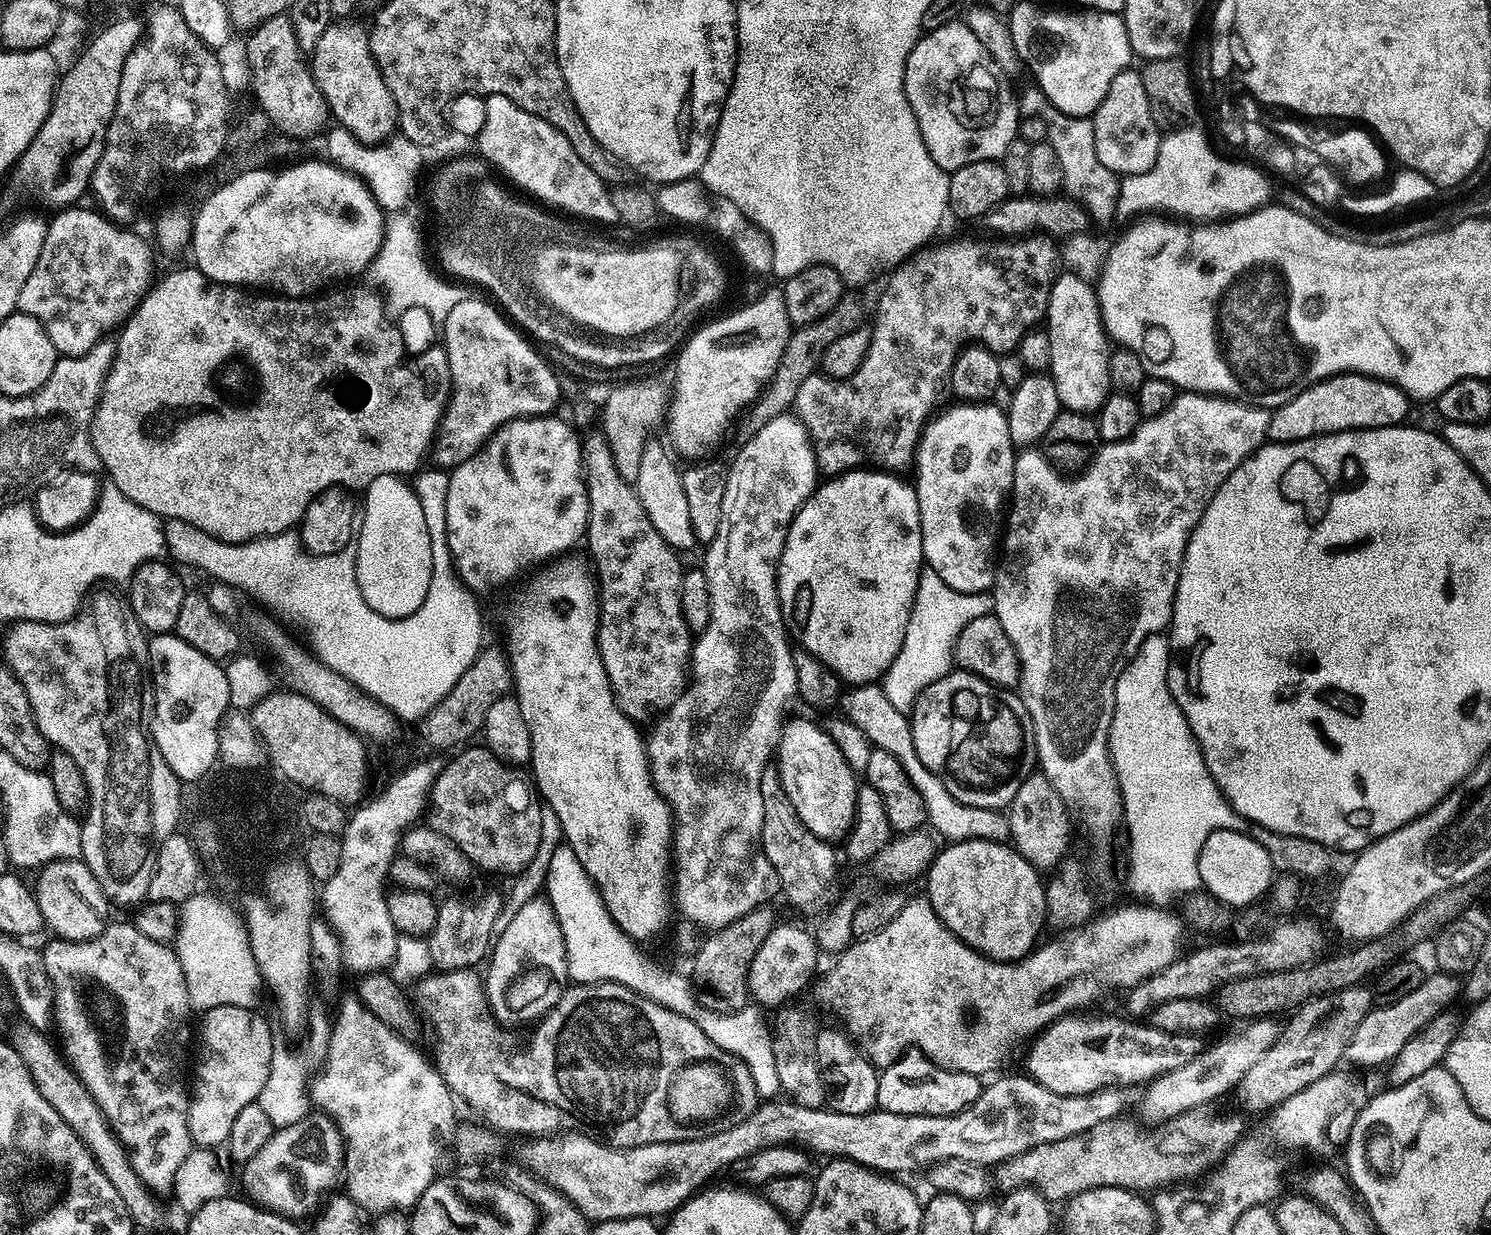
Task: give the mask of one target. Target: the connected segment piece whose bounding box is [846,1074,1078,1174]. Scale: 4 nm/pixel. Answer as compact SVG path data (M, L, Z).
M1027 1074L1004 1076L1001 1080L994 1081L976 1101L973 1099L968 1108L949 1116L907 1116L881 1110L853 1116L852 1129L846 1135L848 1156L858 1163L855 1165L879 1174L916 1172L919 1168L927 1170L933 1164L946 1160L965 1160L985 1166L997 1166L1039 1144L1058 1142L1076 1134L1076 1104L1078 1097L1074 1094L1054 1094L1054 1090L1046 1090L1046 1086Z

